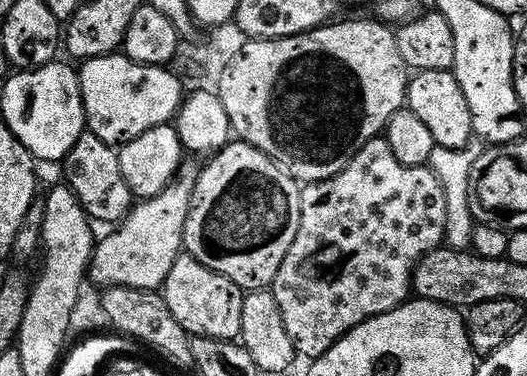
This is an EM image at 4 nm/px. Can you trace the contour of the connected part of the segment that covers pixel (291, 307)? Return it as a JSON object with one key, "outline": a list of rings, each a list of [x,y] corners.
{"outline":[[[382,136],[368,140],[368,144],[364,144],[364,148],[360,148],[360,152],[356,152],[356,156],[352,156],[348,164],[344,164],[344,168],[336,172],[336,176],[328,176],[319,182],[307,182],[301,187],[301,192],[300,228],[296,228],[296,240],[292,240],[292,248],[288,248],[288,252],[284,252],[284,260],[280,260],[280,268],[274,277],[272,289],[276,296],[276,304],[280,308],[280,317],[284,319],[284,329],[288,331],[295,351],[301,357],[303,354],[306,360],[313,360],[328,352],[328,348],[332,348],[332,344],[336,344],[336,340],[340,340],[340,336],[344,336],[356,324],[360,324],[366,318],[388,312],[399,306],[401,302],[407,301],[412,290],[415,264],[429,250],[437,250],[443,245],[446,237],[446,197],[440,180],[429,165],[400,164],[400,160],[396,160],[392,148]]]}

